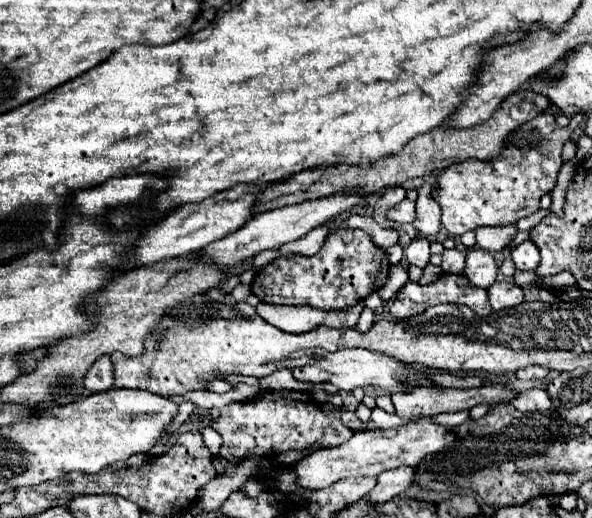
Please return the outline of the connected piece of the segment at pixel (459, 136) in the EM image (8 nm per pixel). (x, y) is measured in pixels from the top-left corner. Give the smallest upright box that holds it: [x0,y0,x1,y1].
[256,90,550,214]

